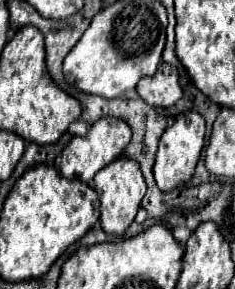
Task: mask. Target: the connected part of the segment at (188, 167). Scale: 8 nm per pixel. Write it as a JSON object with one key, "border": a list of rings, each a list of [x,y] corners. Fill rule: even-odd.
{"border":[[[185,111],[181,115],[177,115],[175,121],[165,129],[165,133],[159,139],[157,159],[155,159],[155,167],[153,167],[153,175],[155,175],[157,187],[161,191],[171,191],[179,183],[185,183],[193,177],[195,165],[201,157],[203,139],[205,139],[205,119],[197,111]]]}

